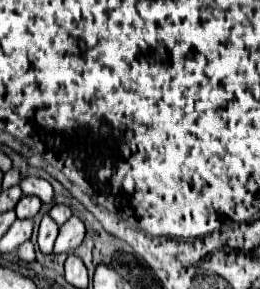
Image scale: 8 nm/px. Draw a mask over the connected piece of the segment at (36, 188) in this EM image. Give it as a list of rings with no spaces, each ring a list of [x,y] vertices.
[[[25,177],[19,187],[23,189],[23,195],[35,195],[43,203],[53,203],[53,187],[41,177]]]

